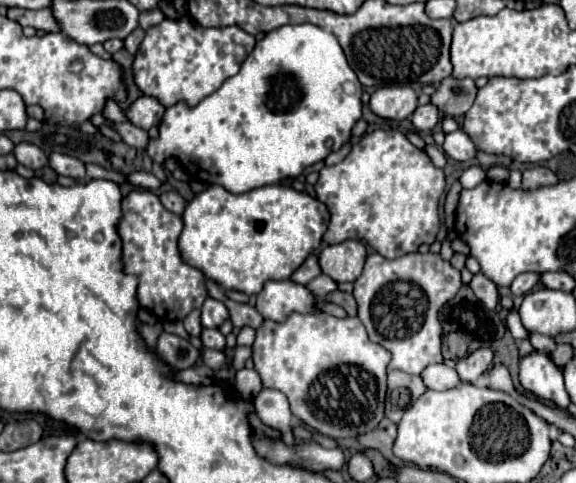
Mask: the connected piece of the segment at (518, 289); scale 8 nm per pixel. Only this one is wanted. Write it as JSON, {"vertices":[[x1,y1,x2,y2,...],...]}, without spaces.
{"vertices":[[522,273,512,281,510,291,512,291,512,295,526,295,532,291,532,287,538,281,540,281,540,273]]}

